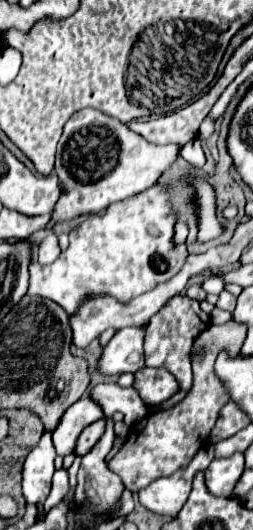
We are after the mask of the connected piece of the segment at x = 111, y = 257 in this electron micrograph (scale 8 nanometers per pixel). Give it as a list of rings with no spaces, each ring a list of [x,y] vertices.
[[[152,186],[138,196],[130,196],[122,202],[112,204],[104,214],[94,214],[86,218],[80,226],[70,232],[70,246],[48,266],[38,262],[30,264],[30,288],[28,294],[36,294],[42,298],[50,298],[58,302],[68,315],[74,314],[82,304],[84,296],[98,296],[101,292],[112,294],[118,302],[126,304],[132,298],[154,290],[158,284],[176,276],[182,264],[188,258],[186,246],[174,246],[174,226],[176,215],[171,209],[170,195],[166,194],[160,186]]]

